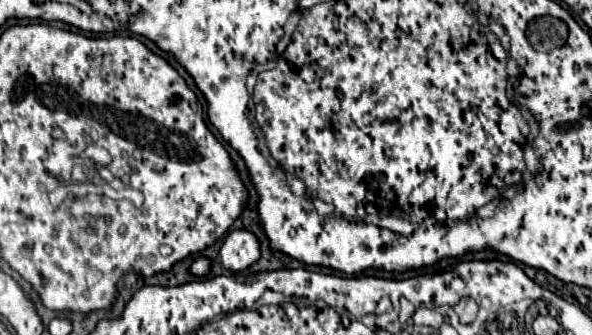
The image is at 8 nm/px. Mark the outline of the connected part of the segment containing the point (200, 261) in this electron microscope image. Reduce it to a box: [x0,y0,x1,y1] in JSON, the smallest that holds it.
[190,255,210,277]

